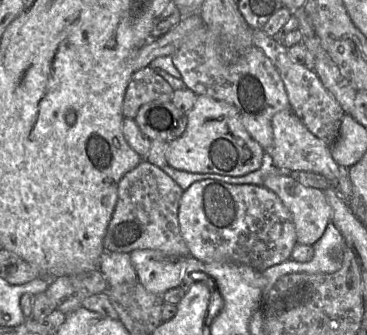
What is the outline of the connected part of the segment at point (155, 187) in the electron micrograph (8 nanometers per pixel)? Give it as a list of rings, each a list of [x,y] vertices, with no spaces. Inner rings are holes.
[[[143,159],[118,183],[118,199],[103,239],[104,252],[131,253],[137,249],[152,249],[174,256],[188,256],[189,249],[180,233],[179,201],[183,190],[161,168]]]

